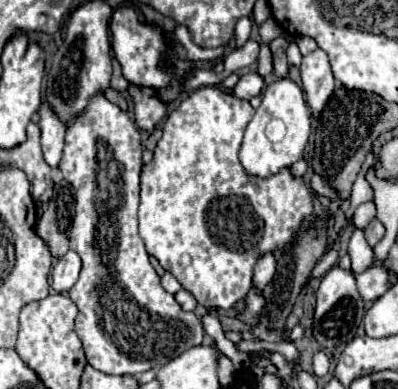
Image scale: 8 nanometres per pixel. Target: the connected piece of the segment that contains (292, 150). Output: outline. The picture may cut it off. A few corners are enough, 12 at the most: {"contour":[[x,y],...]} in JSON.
{"contour":[[281,77],[261,95],[239,151],[269,177],[305,151],[311,115],[301,87]]}

